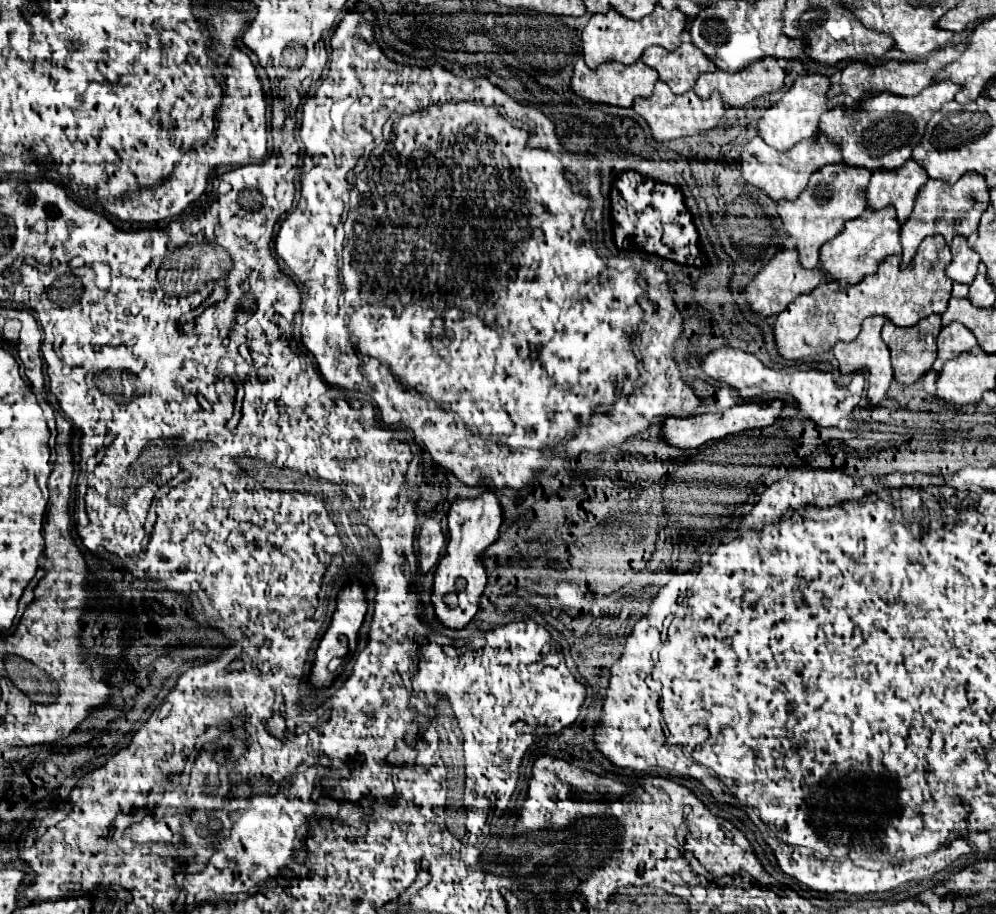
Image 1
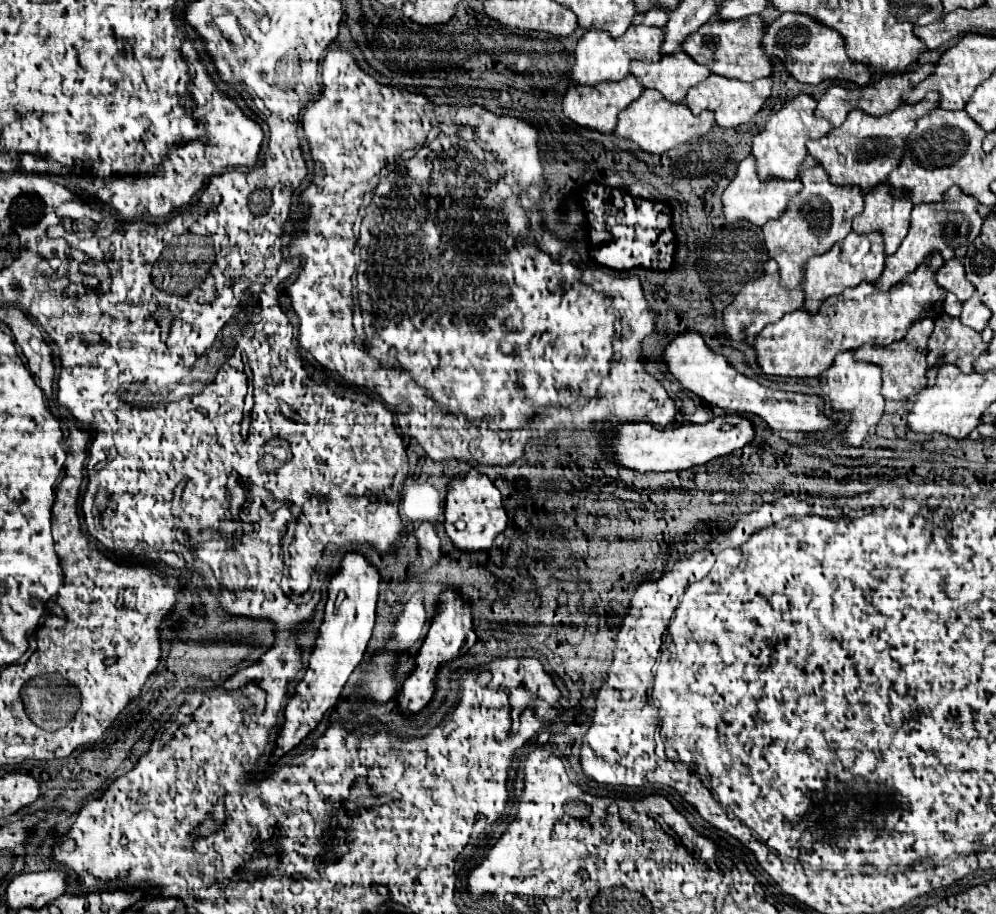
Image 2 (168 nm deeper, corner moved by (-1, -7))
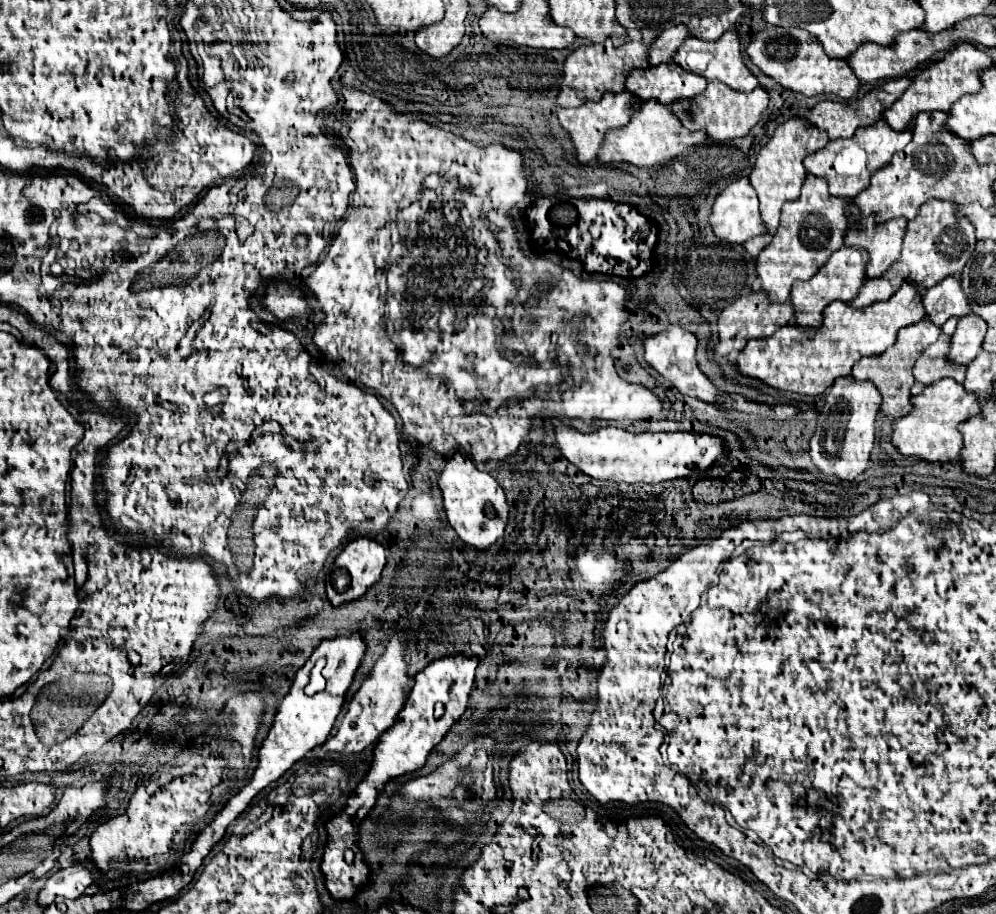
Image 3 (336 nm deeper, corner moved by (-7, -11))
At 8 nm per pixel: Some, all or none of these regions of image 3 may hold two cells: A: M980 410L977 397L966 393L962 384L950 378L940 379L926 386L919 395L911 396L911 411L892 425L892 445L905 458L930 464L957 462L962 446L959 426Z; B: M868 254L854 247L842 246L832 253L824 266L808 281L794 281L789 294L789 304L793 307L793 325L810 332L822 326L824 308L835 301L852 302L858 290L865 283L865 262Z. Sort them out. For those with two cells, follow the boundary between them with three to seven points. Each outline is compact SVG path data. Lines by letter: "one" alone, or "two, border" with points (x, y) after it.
A: one
B: one

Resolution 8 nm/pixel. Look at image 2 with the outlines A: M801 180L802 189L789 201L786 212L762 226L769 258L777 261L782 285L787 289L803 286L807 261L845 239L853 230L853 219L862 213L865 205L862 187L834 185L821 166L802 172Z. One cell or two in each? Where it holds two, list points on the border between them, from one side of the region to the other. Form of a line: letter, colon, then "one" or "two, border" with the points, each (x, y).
A: one

